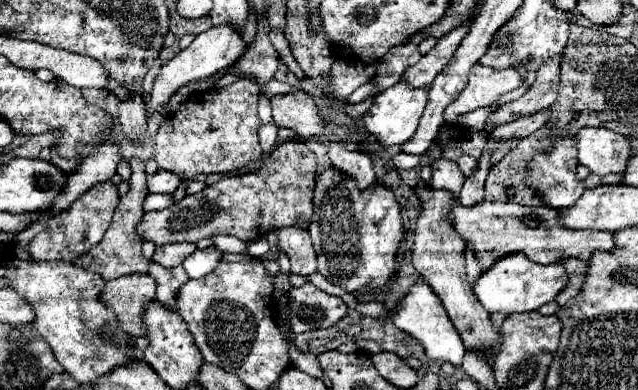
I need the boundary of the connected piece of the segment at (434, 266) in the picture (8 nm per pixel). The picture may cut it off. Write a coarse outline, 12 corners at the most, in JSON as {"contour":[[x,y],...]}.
{"contour":[[426,182],[412,262],[466,348],[496,342],[466,278],[458,198]]}

